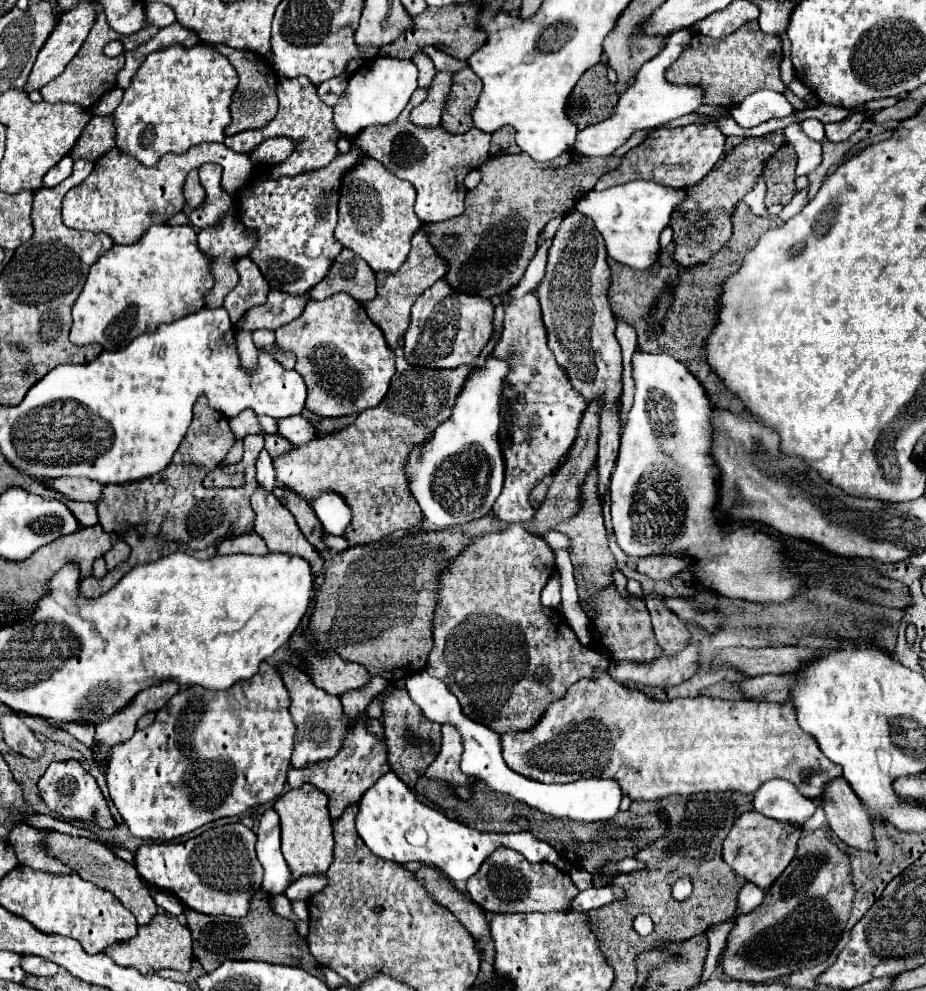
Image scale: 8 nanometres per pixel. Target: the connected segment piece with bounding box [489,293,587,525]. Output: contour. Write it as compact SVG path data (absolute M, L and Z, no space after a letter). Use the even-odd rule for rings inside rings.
M527 293L521 299L511 299L505 305L505 327L499 343L489 355L509 361L511 369L505 385L513 391L503 393L501 397L499 441L505 455L505 483L493 509L501 521L525 525L533 519L529 493L537 483L553 477L561 467L563 457L577 439L577 429L587 401L573 389L567 373L547 347L547 331L541 321L541 307L535 293ZM507 411L511 415L511 427L507 427Z

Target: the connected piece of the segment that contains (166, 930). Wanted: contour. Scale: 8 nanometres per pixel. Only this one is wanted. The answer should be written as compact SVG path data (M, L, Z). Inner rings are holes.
M157 913L153 917L153 923L139 927L139 933L125 941L125 943L115 943L109 947L107 955L121 967L135 967L143 975L153 975L159 969L175 969L175 971L189 971L191 961L193 961L193 941L191 941L191 931L177 921L177 917L169 913Z

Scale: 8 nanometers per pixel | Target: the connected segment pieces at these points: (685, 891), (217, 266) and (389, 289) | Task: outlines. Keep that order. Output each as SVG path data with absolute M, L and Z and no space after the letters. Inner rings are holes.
M689 877L680 878L672 887L672 895L677 900L684 900L691 894L691 881Z
M231 209L227 213L227 217L217 227L199 231L199 249L201 249L201 253L205 253L211 259L211 273L213 273L213 279L215 279L213 289L205 295L205 307L211 307L211 309L221 307L225 295L237 285L239 275L237 275L235 267L233 267L233 259L239 259L239 257L247 255L249 247L253 247L253 243L257 243L253 239L253 233L243 231L243 229L245 227L241 227L241 223L237 223L237 211Z
M419 227L419 231L411 239L411 251L409 251L407 261L395 273L377 273L377 297L373 301L365 303L365 311L367 311L369 319L373 319L373 323L383 331L383 337L385 337L389 349L399 347L399 339L405 335L405 331L409 327L411 307L413 307L415 299L427 287L431 287L437 279L445 277L447 271L449 271L447 263L437 255L433 245L429 243L429 237L423 231L423 227Z

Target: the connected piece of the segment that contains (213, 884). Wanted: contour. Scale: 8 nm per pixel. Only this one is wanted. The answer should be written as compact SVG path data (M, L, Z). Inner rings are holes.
M243 823L211 827L185 843L147 843L135 851L141 879L173 893L185 907L205 915L245 917L251 897L261 889L263 867L255 855L255 833Z

